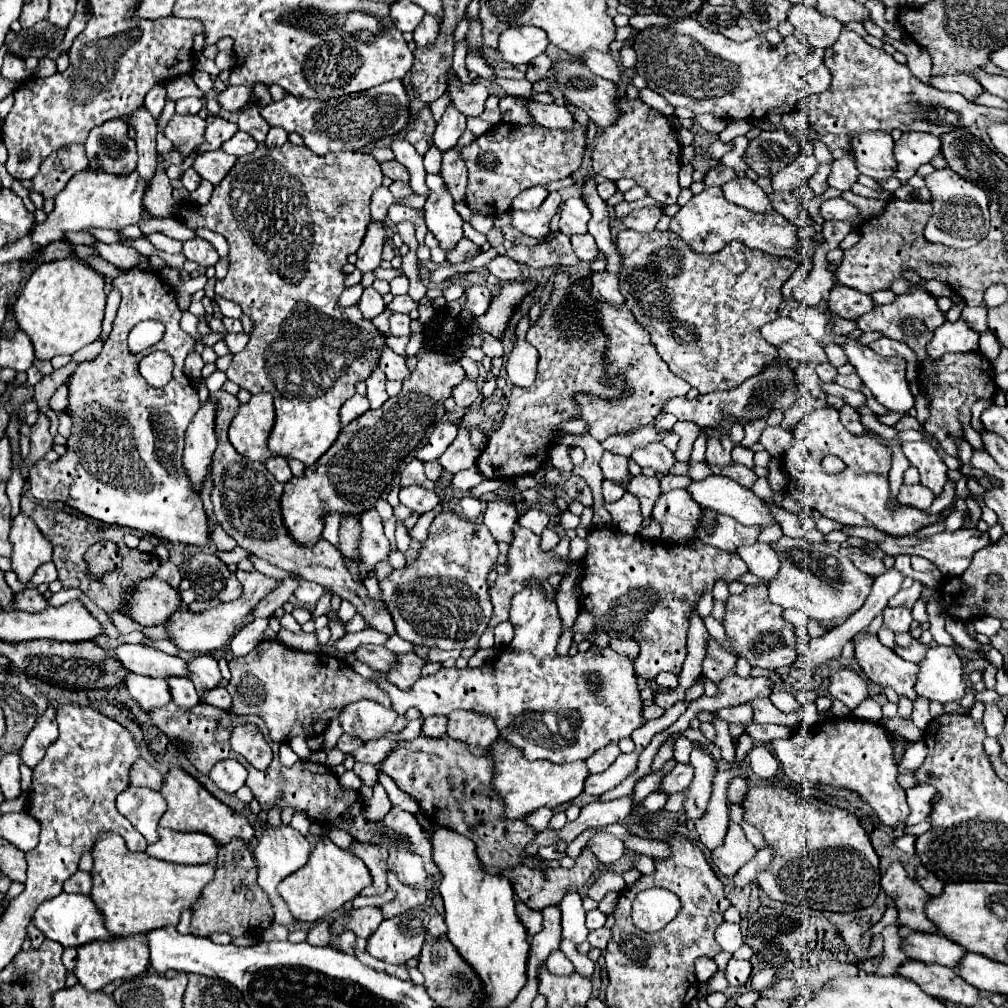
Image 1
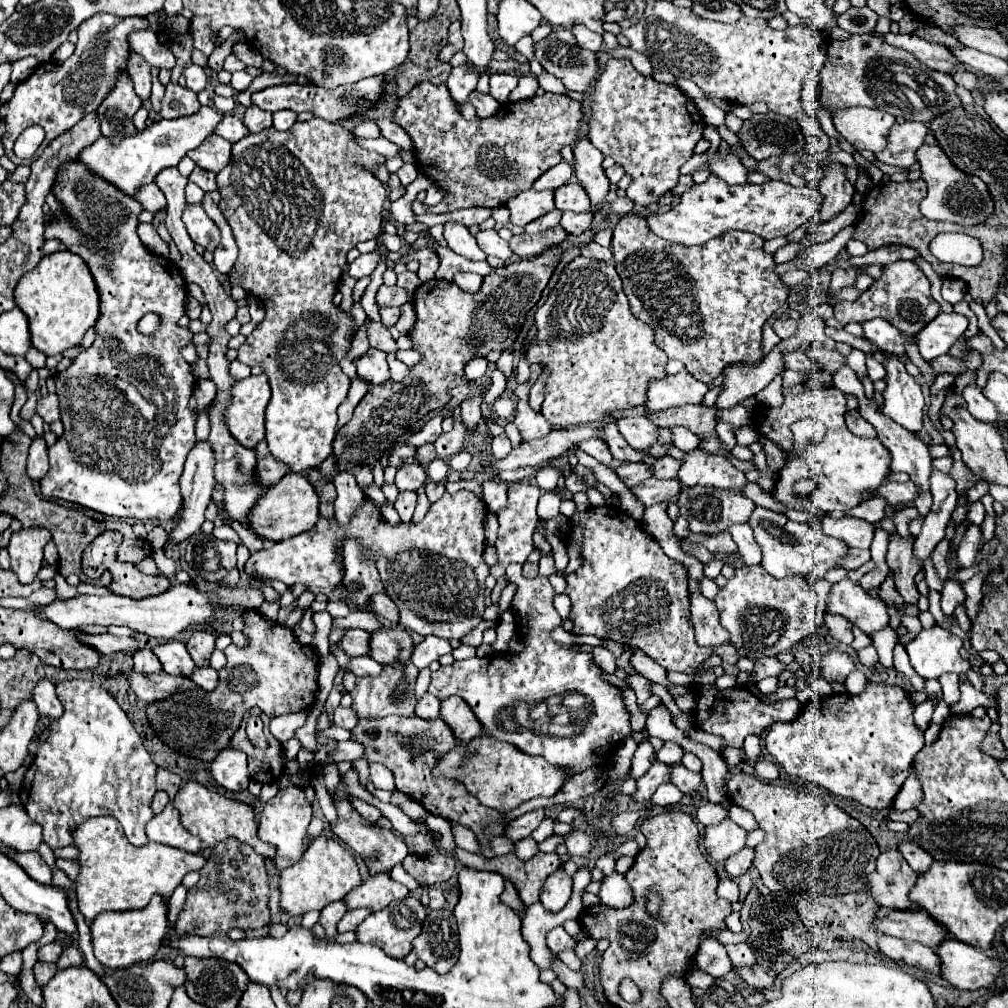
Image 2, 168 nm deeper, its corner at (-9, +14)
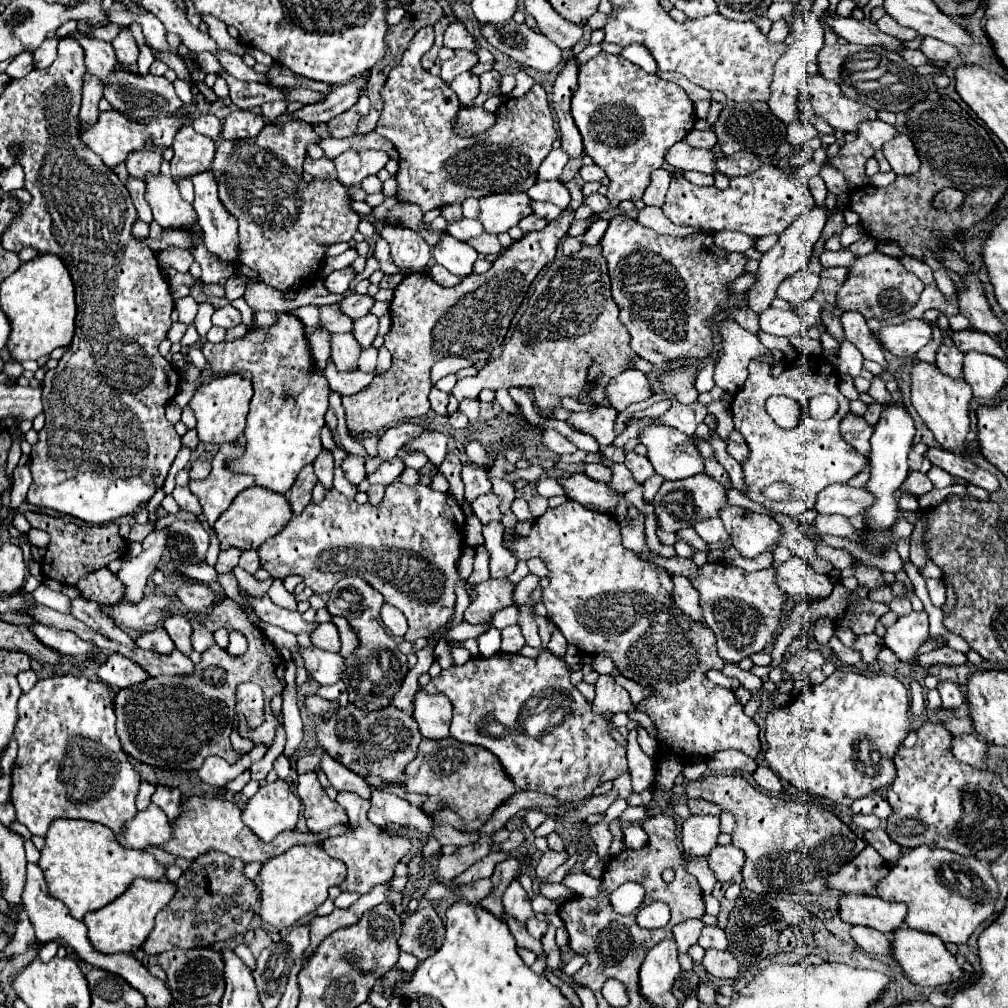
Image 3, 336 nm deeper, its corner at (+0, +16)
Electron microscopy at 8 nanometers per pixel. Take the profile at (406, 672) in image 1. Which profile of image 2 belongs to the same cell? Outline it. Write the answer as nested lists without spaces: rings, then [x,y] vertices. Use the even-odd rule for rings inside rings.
[[[382,628],[372,634],[370,658],[382,664],[406,666],[414,652],[412,636],[402,628]]]

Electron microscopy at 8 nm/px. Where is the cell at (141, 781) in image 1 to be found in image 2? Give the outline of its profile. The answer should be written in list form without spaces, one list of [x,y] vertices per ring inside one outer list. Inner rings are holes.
[[[158,768],[156,784],[158,784],[158,790],[164,790],[164,792],[170,794],[170,798],[174,798],[178,788],[180,788],[180,784],[182,784],[182,778],[178,774],[166,770],[166,768]]]

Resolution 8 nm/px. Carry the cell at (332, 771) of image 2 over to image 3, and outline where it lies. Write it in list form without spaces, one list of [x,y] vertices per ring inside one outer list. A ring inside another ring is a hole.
[[[305,772],[297,778],[297,794],[303,804],[303,816],[309,832],[321,832],[331,826],[349,822],[345,810],[337,802],[329,800],[315,772]]]

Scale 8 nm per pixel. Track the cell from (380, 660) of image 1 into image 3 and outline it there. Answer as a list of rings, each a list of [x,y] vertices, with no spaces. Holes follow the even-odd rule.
[[[325,622],[325,624],[319,624],[311,634],[311,644],[313,648],[321,648],[321,650],[327,650],[327,652],[337,652],[339,650],[339,632],[337,628],[333,628],[333,622]]]

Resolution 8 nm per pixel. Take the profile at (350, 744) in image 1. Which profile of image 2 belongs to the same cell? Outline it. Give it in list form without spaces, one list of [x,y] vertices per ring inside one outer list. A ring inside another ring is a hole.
[[[336,708],[334,722],[336,722],[336,726],[340,726],[344,730],[352,730],[358,724],[358,716],[354,714],[352,708]]]

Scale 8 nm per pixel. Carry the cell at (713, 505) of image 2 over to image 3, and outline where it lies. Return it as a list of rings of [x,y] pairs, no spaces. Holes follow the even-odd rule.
[[[697,474],[697,476],[691,476],[691,478],[677,480],[677,482],[663,482],[659,492],[653,498],[655,516],[657,516],[659,528],[663,532],[677,532],[681,528],[693,526],[697,520],[717,516],[717,512],[725,504],[727,504],[725,502],[725,488],[707,474]],[[667,492],[671,492],[671,494],[667,494]],[[675,492],[689,492],[689,496],[687,494],[675,494]]]

